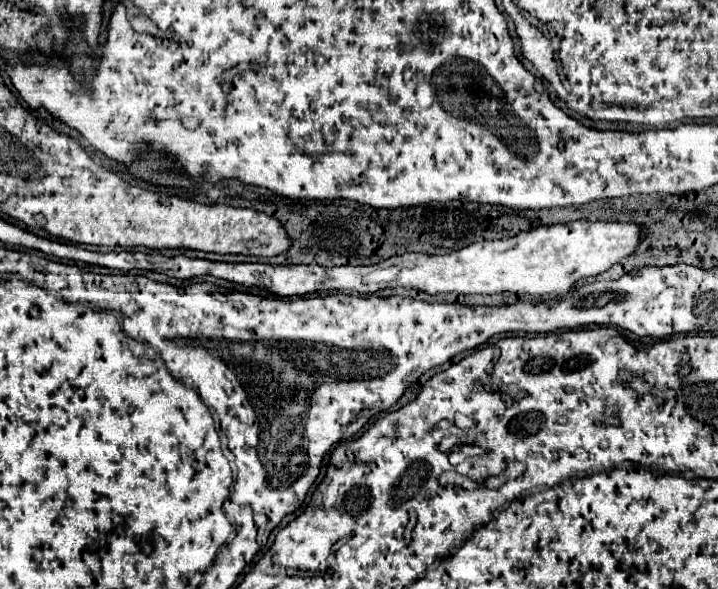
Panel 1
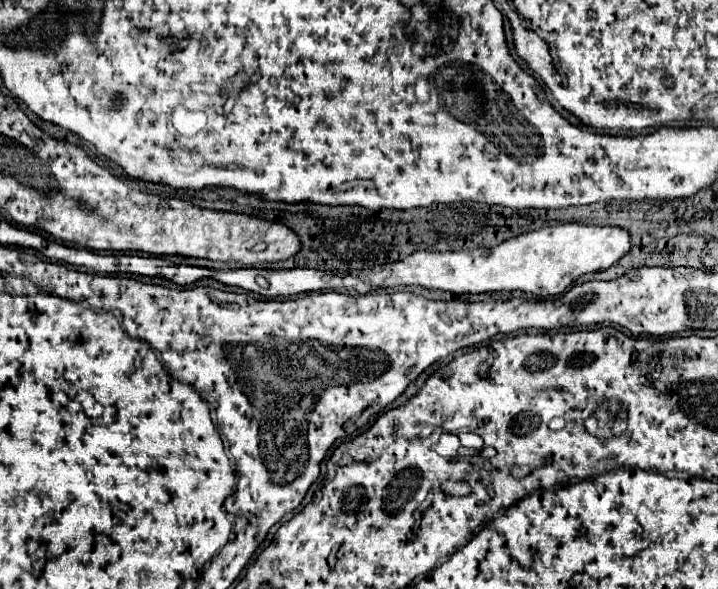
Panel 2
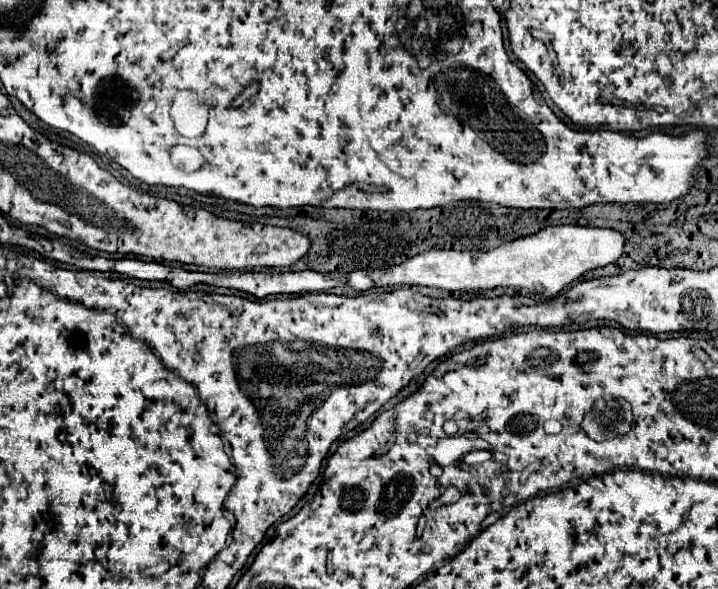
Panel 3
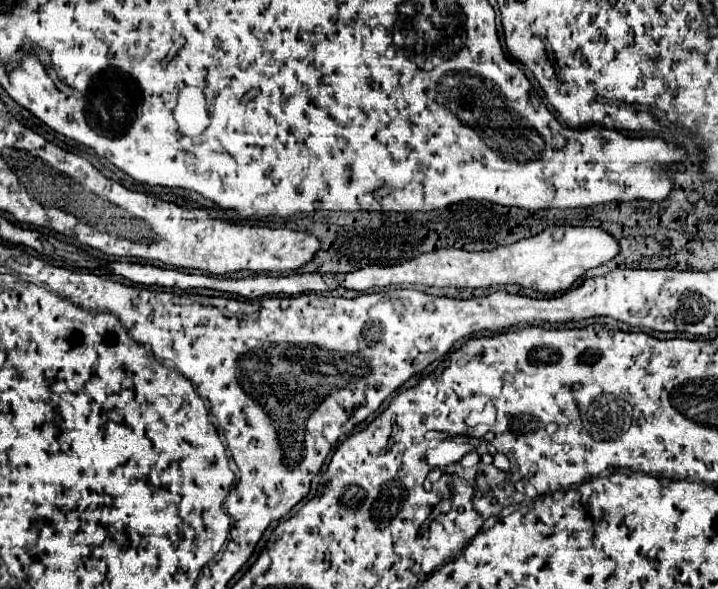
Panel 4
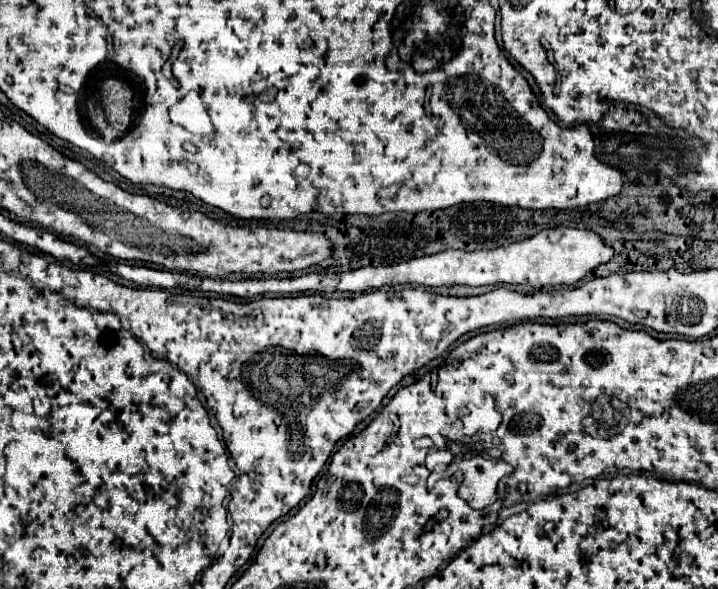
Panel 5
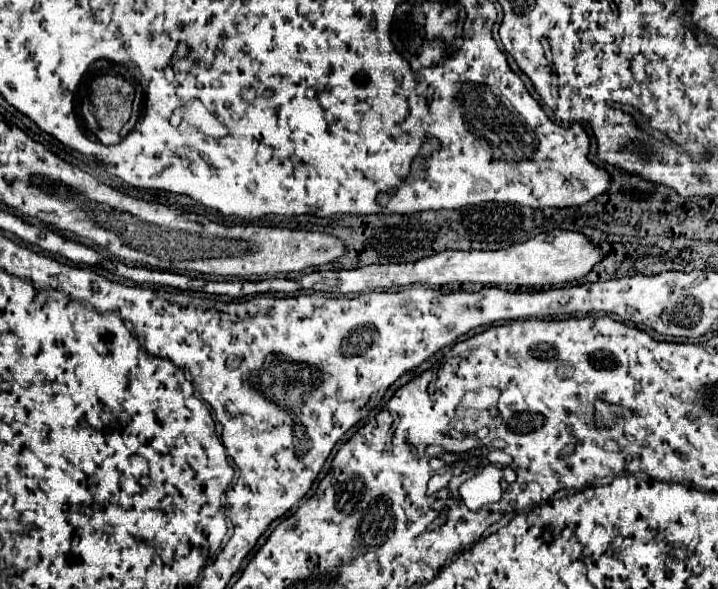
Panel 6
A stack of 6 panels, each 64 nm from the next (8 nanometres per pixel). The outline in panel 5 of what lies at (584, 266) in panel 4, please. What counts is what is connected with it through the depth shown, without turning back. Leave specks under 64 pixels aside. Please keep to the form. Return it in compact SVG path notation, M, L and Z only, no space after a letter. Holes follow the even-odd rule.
M566 228L558 242L550 242L546 232L538 232L522 242L494 248L488 252L464 252L464 250L444 250L438 254L412 258L410 262L394 266L368 266L352 272L340 274L340 290L364 292L380 286L396 284L420 284L420 286L488 286L488 284L528 284L536 290L546 286L574 286L586 272L608 262L614 250L596 232Z

